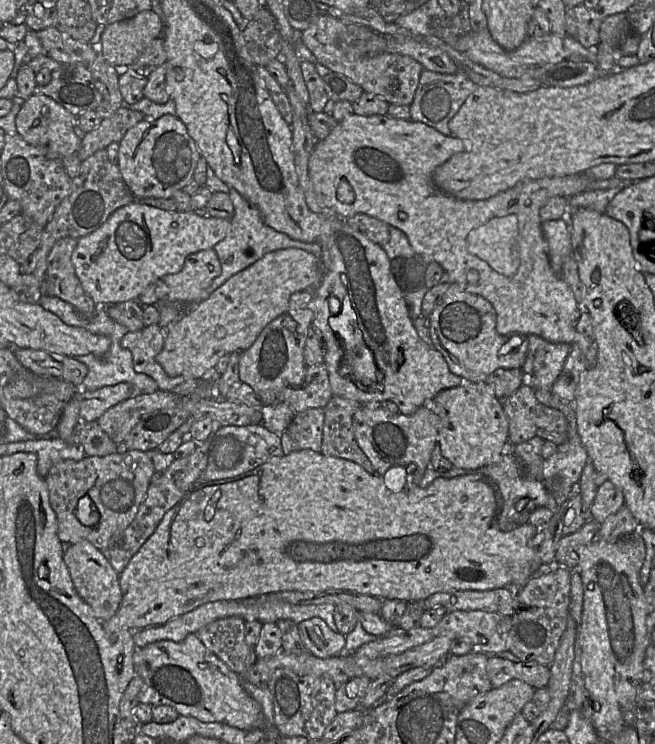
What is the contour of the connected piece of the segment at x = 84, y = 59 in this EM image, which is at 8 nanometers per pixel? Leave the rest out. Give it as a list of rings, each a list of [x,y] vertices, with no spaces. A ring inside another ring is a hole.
[[[55,26],[36,31],[48,56],[61,64],[82,63],[91,65],[98,56],[98,47],[78,41]]]

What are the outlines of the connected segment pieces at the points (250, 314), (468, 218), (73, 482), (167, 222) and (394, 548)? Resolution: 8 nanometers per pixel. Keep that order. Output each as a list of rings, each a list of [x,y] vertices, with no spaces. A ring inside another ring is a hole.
[[[299,248],[270,252],[230,277],[193,310],[184,314],[177,322],[171,323],[164,348],[156,356],[156,361],[171,377],[190,376],[199,380],[206,378],[213,372],[221,357],[248,349],[271,321],[285,313],[293,293],[309,290],[320,280],[320,262],[314,254]]]
[[[352,113],[339,121],[325,139],[318,140],[316,142],[309,159],[309,176],[319,202],[323,206],[332,210],[336,216],[342,218],[343,220],[347,220],[356,214],[367,214],[385,222],[389,226],[401,230],[407,236],[416,256],[423,263],[438,263],[449,275],[453,283],[458,284],[465,291],[480,295],[489,301],[496,312],[496,331],[500,335],[507,335],[510,333],[521,333],[524,335],[535,334],[552,343],[567,343],[570,345],[577,344],[585,355],[588,368],[593,367],[597,359],[597,346],[591,346],[591,344],[576,330],[576,324],[581,315],[579,311],[579,304],[576,302],[570,287],[561,278],[559,278],[551,268],[548,256],[548,246],[542,232],[540,209],[549,198],[553,196],[570,198],[577,193],[587,190],[588,186],[595,180],[588,177],[586,173],[559,177],[546,177],[536,180],[524,180],[488,199],[462,200],[438,189],[433,181],[433,174],[436,168],[446,162],[453,154],[462,152],[464,149],[464,143],[461,139],[454,136],[443,135],[436,129],[422,122],[415,122],[410,119],[394,119],[387,115],[361,116]],[[342,181],[346,181],[355,193],[355,200],[350,204],[341,202],[337,197],[337,189]]]
[[[119,449],[106,456],[85,456],[78,461],[65,459],[53,464],[44,480],[56,514],[59,540],[71,545],[86,540],[100,551],[109,551],[115,539],[134,520],[146,497],[156,473],[153,454],[153,450]],[[84,496],[89,497],[98,509],[100,519],[96,526],[85,526],[76,517],[77,504]]]
[[[134,201],[115,210],[97,230],[78,239],[71,260],[84,291],[97,306],[138,301],[139,296],[152,283],[181,271],[189,255],[214,249],[226,237],[229,229],[228,219],[203,217],[193,211],[169,212]]]
[[[304,449],[280,457],[272,457],[266,463],[237,477],[211,481],[201,479],[187,491],[174,507],[165,513],[154,533],[131,558],[120,574],[122,591],[120,608],[112,618],[102,622],[102,626],[109,633],[116,633],[121,630],[138,631],[164,625],[170,620],[207,603],[237,601],[283,591],[322,592],[327,589],[342,589],[374,596],[382,600],[399,599],[407,602],[422,601],[434,593],[456,590],[485,591],[508,588],[517,591],[525,586],[532,577],[554,567],[539,565],[536,548],[531,544],[533,537],[541,528],[530,523],[523,524],[511,531],[502,531],[498,528],[502,498],[497,485],[487,476],[480,473],[469,473],[454,478],[440,476],[426,488],[408,484],[407,476],[408,470],[402,466],[393,466],[381,476],[368,473],[362,466],[351,460]]]

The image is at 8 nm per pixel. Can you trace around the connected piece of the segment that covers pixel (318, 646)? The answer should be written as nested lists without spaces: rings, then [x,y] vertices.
[[[312,617],[298,623],[298,629],[305,648],[318,658],[330,658],[344,653],[345,637],[334,632],[319,617]]]

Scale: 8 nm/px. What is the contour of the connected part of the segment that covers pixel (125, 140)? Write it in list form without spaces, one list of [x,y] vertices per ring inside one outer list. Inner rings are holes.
[[[176,115],[144,119],[131,127],[119,142],[116,164],[135,199],[172,198],[192,179],[201,155],[185,124]]]

